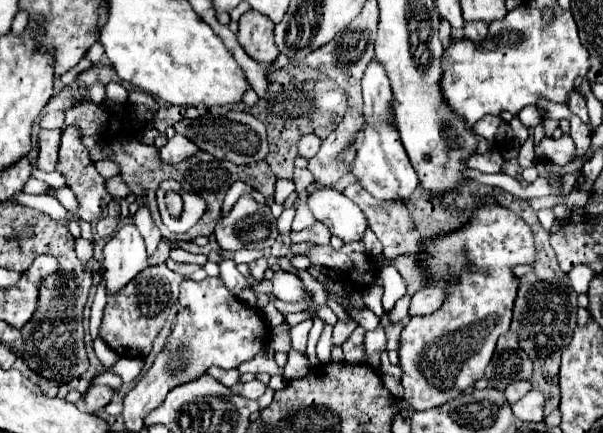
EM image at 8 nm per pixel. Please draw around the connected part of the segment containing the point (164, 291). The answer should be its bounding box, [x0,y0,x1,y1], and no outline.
[100,264,186,358]

